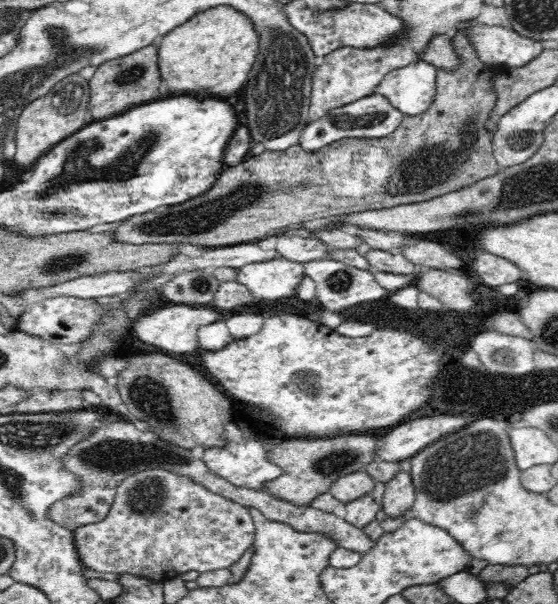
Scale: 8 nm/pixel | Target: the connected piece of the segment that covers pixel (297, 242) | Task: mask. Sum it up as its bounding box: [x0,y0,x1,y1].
[274,231,330,263]

